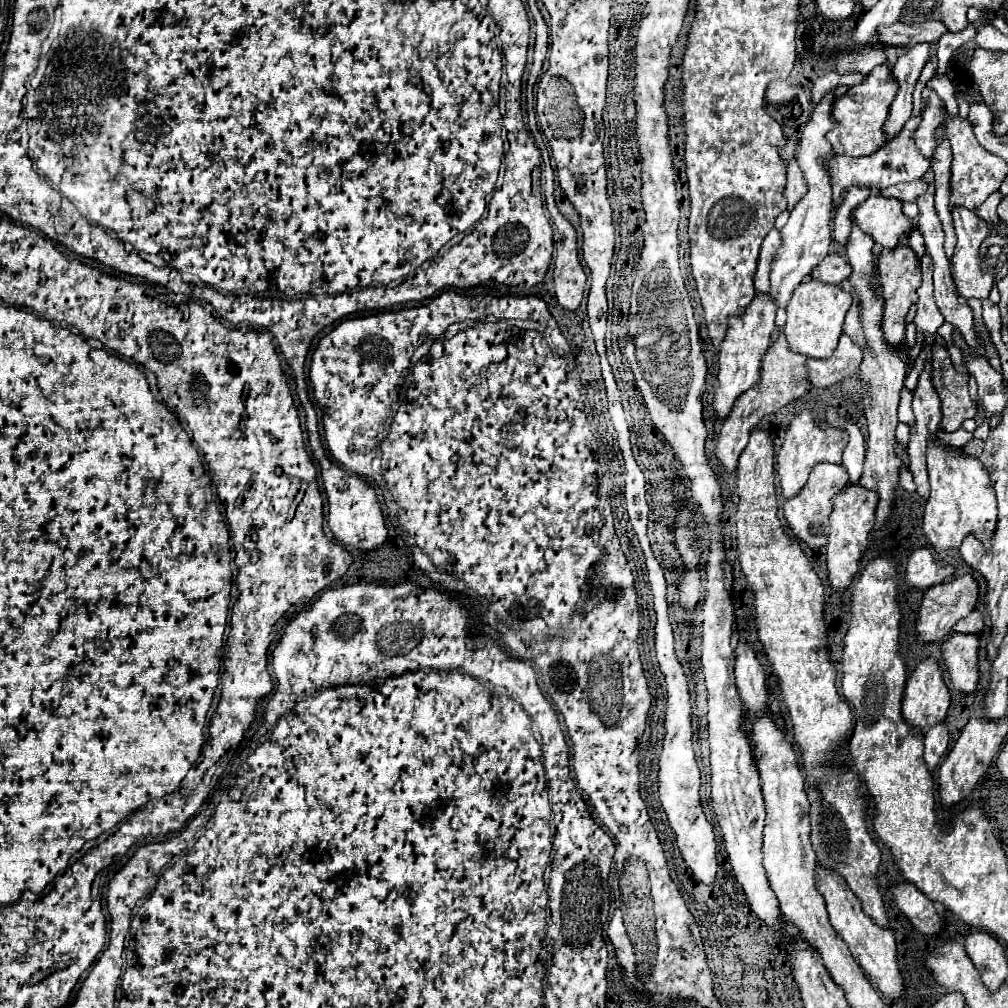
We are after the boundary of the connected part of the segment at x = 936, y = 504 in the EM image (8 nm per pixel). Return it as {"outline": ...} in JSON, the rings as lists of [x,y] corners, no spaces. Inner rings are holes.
{"outline":[[[928,444],[928,476],[930,476],[930,500],[924,508],[924,534],[940,554],[940,560],[956,560],[962,540],[972,534],[984,548],[992,540],[996,528],[996,496],[988,484],[988,472],[984,472],[980,460],[962,456],[962,450],[946,444]]]}

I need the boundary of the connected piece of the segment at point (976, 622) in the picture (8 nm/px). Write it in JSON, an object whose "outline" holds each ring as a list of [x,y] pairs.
{"outline":[[[972,610],[966,618],[962,618],[956,626],[954,632],[956,634],[980,634],[984,628],[984,618],[978,610]]]}

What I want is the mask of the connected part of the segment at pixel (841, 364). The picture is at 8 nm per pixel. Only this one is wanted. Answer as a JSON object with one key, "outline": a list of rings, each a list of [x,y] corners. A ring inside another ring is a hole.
{"outline":[[[846,334],[840,336],[834,356],[828,360],[808,358],[806,378],[816,388],[830,388],[842,382],[846,376],[858,376],[858,366],[862,362],[862,350]]]}

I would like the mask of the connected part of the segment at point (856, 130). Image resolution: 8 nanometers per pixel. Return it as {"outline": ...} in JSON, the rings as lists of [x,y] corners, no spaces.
{"outline":[[[882,64],[882,66],[874,68],[860,84],[850,86],[844,96],[838,96],[832,104],[832,120],[834,120],[836,128],[830,130],[826,136],[828,142],[832,144],[832,150],[836,154],[858,158],[858,156],[868,156],[868,154],[876,152],[882,144],[886,144],[882,126],[888,118],[890,102],[894,100],[896,90],[898,90],[896,80],[892,78],[888,66]]]}

